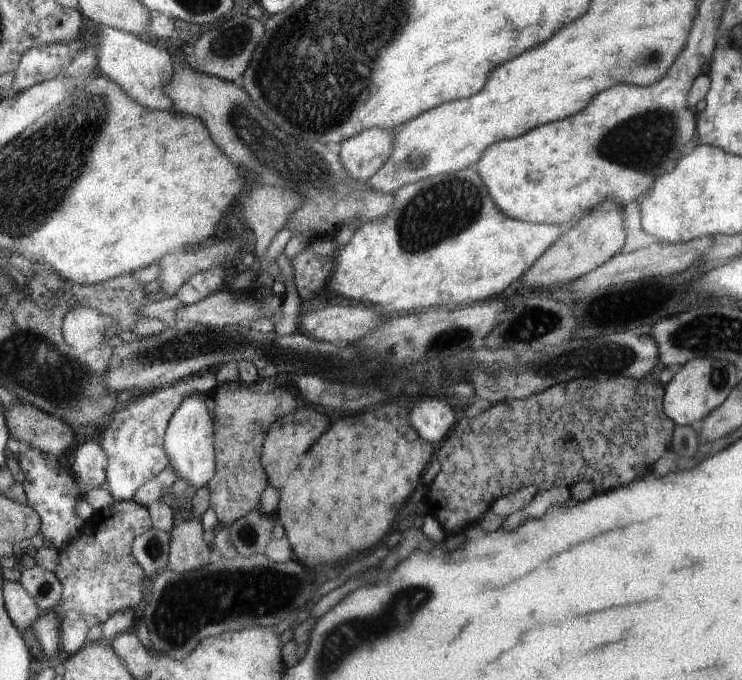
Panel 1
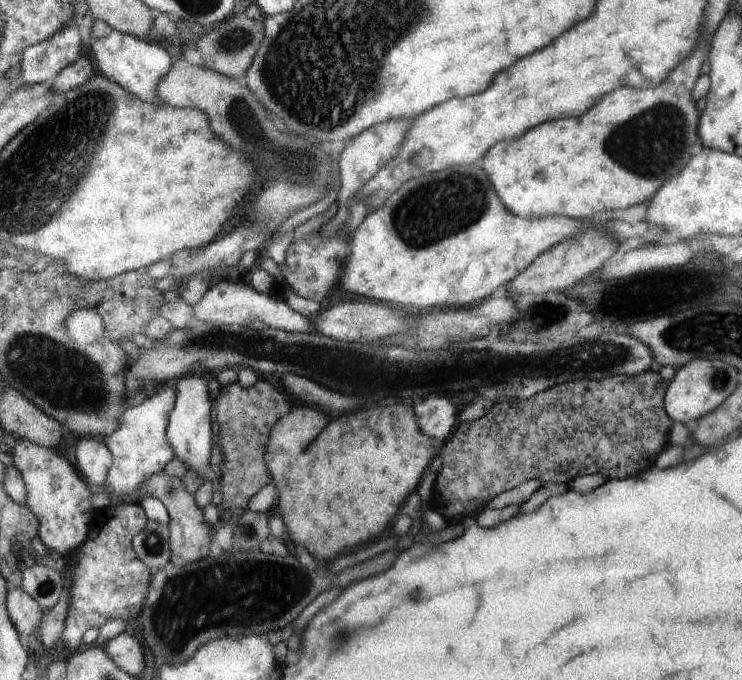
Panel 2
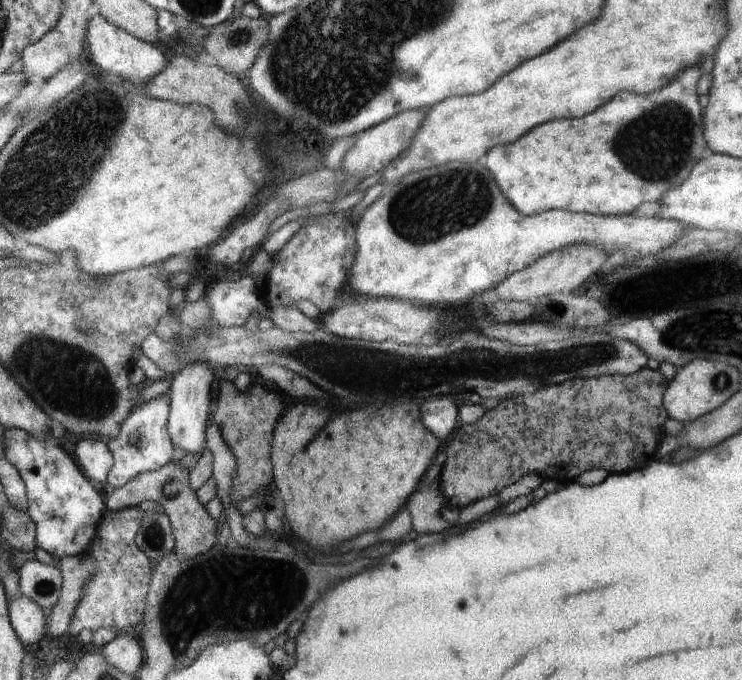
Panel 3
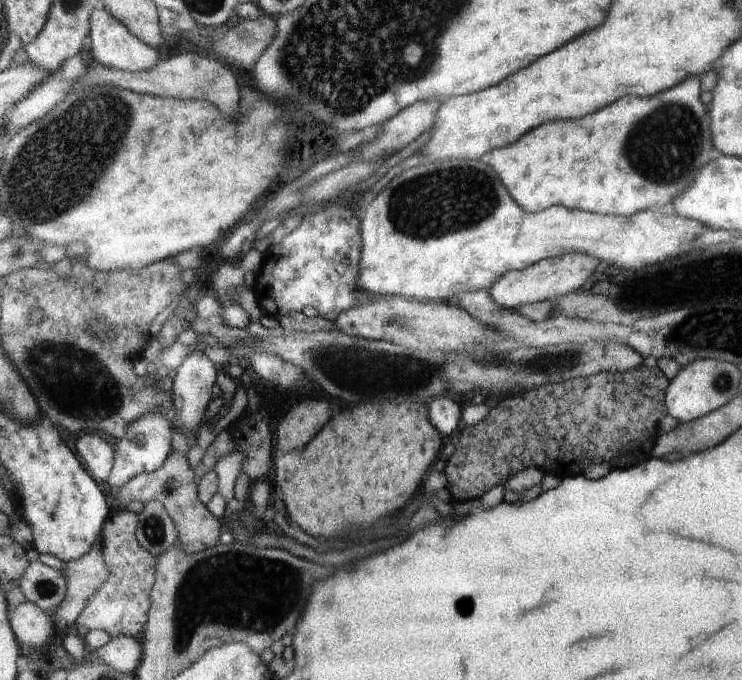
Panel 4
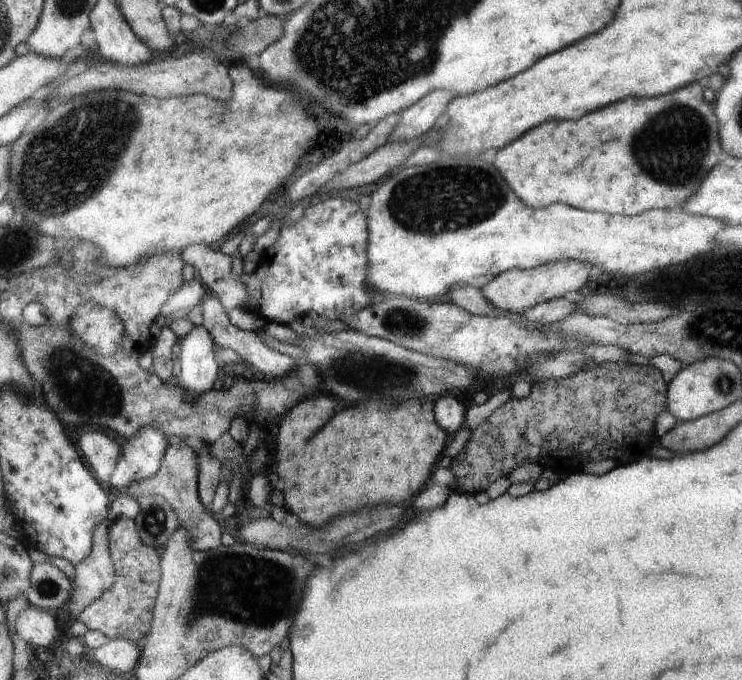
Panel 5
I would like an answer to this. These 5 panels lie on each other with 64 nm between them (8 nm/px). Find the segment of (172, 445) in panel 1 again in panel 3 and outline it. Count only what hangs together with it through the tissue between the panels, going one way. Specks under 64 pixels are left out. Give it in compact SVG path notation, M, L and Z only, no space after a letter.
M195 360L187 363L171 376L172 384L169 388L170 419L168 420L169 432L175 446L181 448L180 455L185 452L202 454L207 446L207 426L211 414L211 384L215 382L215 374L207 363Z

